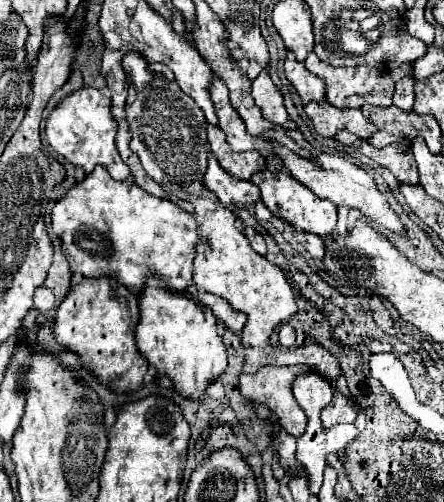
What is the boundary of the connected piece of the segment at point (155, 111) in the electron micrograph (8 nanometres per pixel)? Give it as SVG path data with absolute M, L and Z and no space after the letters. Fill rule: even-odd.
M126 54L124 56L124 70L128 74L128 102L126 102L126 116L128 116L128 124L130 124L130 132L132 132L132 142L130 148L140 156L144 170L148 172L148 176L152 180L156 180L162 190L172 190L172 196L178 196L180 200L186 200L194 206L194 216L196 222L200 226L200 238L202 242L198 244L196 250L196 258L194 258L194 284L200 292L210 292L214 296L224 298L234 310L244 312L246 314L246 324L242 330L242 344L244 344L244 366L242 372L244 374L256 374L262 366L310 366L316 374L320 374L324 380L328 382L336 382L340 372L340 364L338 360L320 344L306 340L304 344L296 346L294 352L278 352L272 344L270 344L270 336L274 332L276 326L288 322L296 312L296 300L292 294L292 288L288 284L288 280L284 278L282 270L278 266L272 266L272 262L268 262L266 258L262 258L260 254L256 254L250 246L248 246L248 238L244 236L242 230L236 228L236 214L232 210L228 210L226 206L220 204L220 200L210 192L204 190L202 184L202 176L204 170L208 166L208 142L206 142L206 130L204 130L204 114L200 112L200 108L196 106L196 102L192 102L192 98L188 98L178 86L176 82L168 82L166 78L154 80L152 72L148 72L148 62L144 62L144 58L140 58L138 54Z

